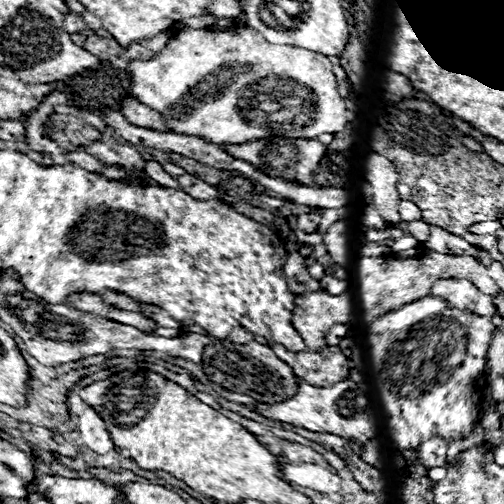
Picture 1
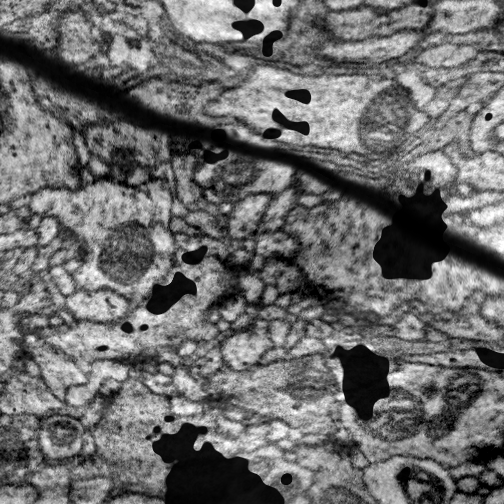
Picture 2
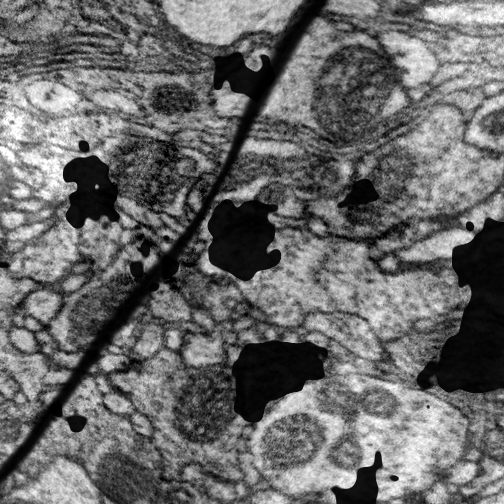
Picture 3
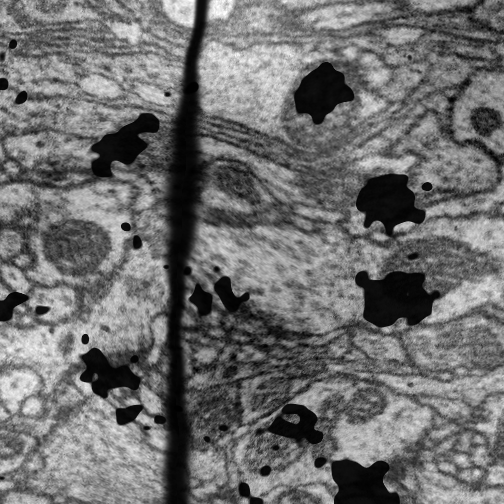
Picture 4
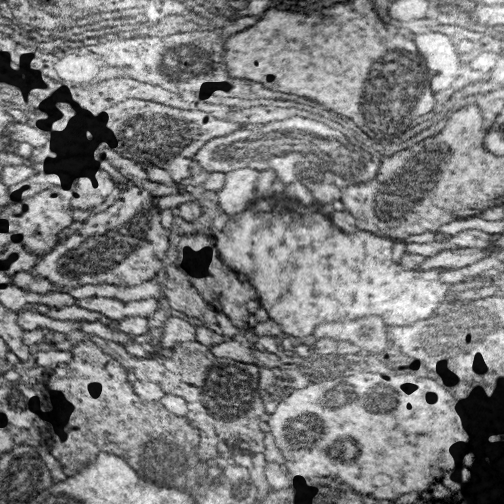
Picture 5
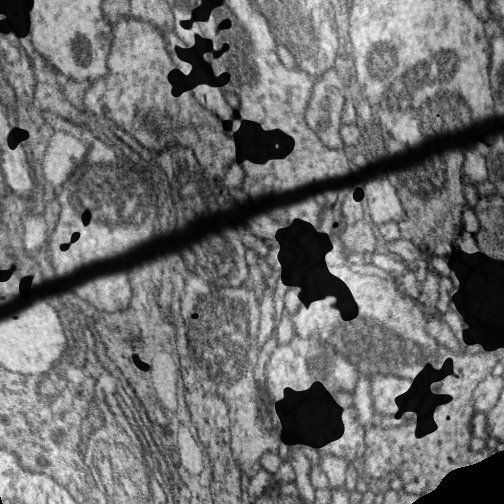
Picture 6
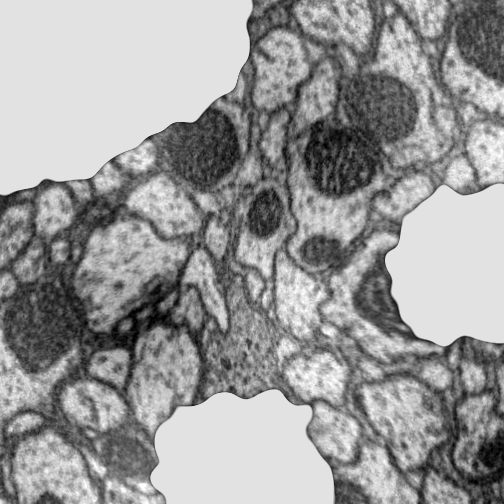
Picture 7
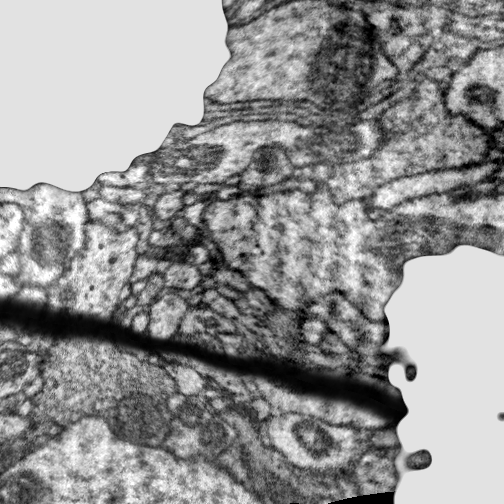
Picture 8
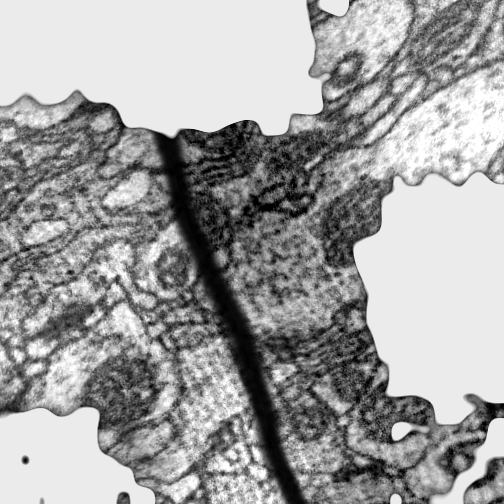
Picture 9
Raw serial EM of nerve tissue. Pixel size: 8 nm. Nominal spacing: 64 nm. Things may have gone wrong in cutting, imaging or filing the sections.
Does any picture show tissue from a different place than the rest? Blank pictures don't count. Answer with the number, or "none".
7

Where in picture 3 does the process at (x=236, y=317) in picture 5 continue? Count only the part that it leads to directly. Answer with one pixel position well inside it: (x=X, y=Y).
(x=198, y=290)

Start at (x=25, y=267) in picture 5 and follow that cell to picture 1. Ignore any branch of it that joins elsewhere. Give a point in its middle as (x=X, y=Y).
(x=460, y=291)

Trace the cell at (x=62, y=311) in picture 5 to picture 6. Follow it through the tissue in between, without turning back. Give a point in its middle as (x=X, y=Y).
(x=428, y=298)

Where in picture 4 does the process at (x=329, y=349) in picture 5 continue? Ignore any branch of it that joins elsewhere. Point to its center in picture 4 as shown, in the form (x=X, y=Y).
(x=341, y=346)

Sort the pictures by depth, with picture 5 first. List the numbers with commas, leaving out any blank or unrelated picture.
5, 3, 6, 8, 4, 2, 9, 1

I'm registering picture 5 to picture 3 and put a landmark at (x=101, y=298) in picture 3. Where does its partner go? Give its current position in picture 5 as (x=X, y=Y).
(x=81, y=250)

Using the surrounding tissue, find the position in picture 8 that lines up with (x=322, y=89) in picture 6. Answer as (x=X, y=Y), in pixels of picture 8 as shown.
(x=366, y=331)

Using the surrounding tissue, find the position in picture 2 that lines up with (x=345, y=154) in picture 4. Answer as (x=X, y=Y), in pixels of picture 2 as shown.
(x=399, y=159)

